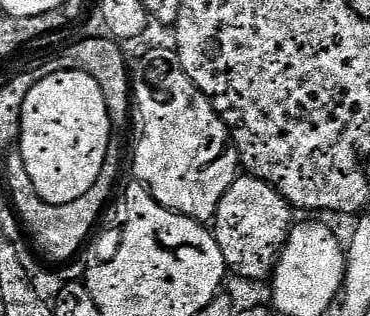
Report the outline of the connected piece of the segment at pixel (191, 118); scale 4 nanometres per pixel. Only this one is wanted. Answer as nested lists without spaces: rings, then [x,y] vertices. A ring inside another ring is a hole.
[[[172,48],[149,49],[137,65],[135,61],[131,69],[131,101],[135,106],[135,129],[137,125],[141,132],[133,149],[134,178],[163,207],[202,223],[212,222],[223,195],[239,175],[237,149],[223,119],[183,71]],[[155,71],[157,113],[153,113],[153,91],[149,89],[149,73],[155,75]]]

